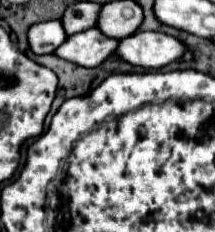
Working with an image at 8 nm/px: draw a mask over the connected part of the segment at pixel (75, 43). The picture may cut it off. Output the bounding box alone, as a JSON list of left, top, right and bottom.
[54,28,116,68]

